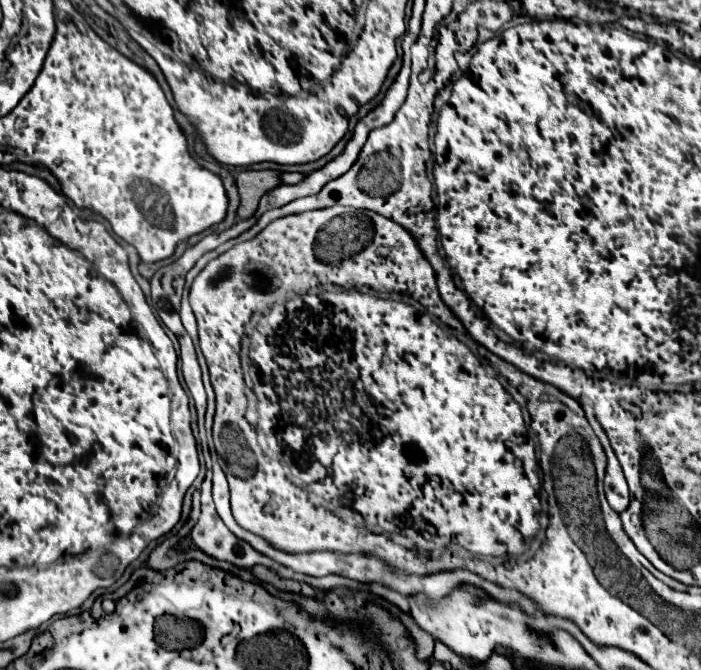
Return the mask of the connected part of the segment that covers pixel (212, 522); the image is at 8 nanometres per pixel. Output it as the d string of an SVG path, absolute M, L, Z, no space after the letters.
M206 477L202 487L200 487L200 493L202 493L202 515L198 519L198 523L194 525L192 529L192 541L196 543L196 547L200 547L202 551L206 551L208 555L216 557L216 559L224 559L224 561L230 561L238 567L254 567L254 565L266 565L270 569L274 569L278 575L282 577L288 577L288 579L296 579L296 581L304 581L312 587L318 587L318 589L332 589L332 587L350 587L350 589L356 589L354 587L354 581L352 579L344 579L340 575L326 575L326 577L312 577L312 575L300 575L296 571L292 571L290 567L284 567L280 563L276 563L274 559L268 559L266 555L260 555L260 551L248 547L248 543L244 543L242 539L236 539L236 535L232 535L232 531L228 531L228 527L224 527L224 521L216 515L216 507L214 507L214 501L212 501L212 479Z

